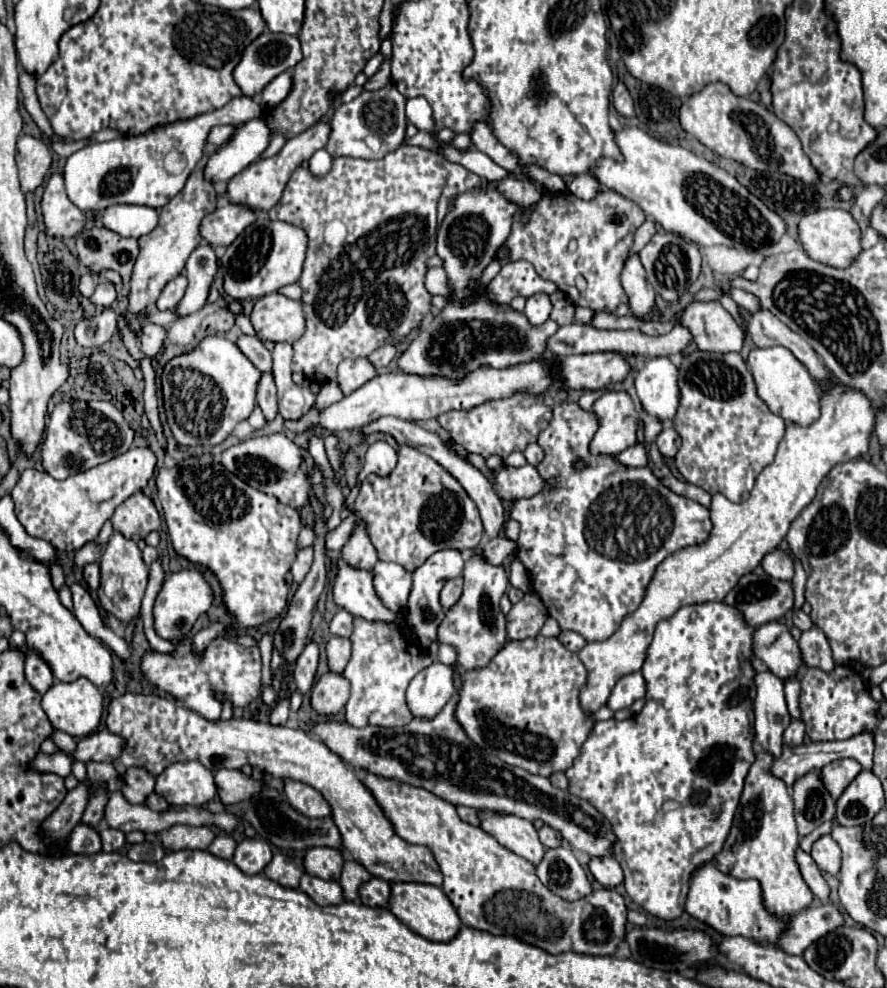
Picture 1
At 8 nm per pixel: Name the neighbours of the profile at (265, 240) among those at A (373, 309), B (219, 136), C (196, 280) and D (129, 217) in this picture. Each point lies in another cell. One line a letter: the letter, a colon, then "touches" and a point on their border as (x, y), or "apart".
A: touches (299, 228)
B: apart
C: touches (218, 263)
D: apart

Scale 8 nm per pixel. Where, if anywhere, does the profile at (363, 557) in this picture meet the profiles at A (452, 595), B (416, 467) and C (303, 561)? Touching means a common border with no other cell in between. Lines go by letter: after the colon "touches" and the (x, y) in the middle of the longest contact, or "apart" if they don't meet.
A: apart
B: touches (368, 535)
C: apart

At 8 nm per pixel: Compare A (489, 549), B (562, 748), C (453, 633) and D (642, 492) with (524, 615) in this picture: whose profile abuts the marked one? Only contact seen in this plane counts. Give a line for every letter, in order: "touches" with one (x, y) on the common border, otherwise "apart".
A: apart
B: touches (523, 638)
C: touches (505, 626)
D: touches (541, 601)

